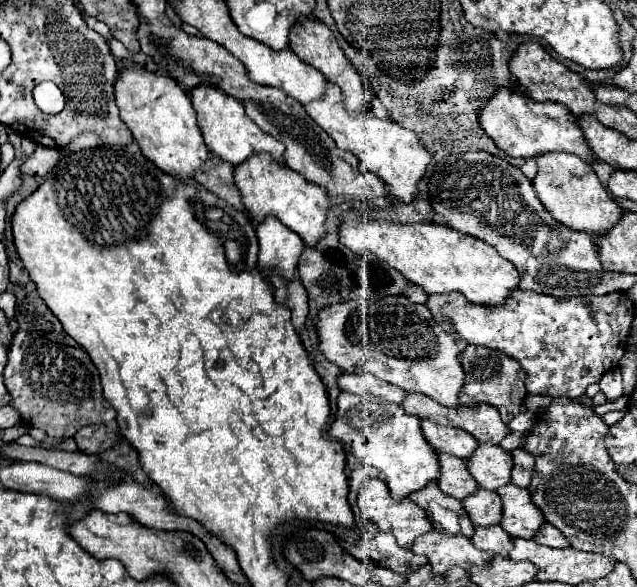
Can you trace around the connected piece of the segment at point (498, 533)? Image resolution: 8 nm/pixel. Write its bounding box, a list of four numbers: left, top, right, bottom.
[472,525,514,557]

